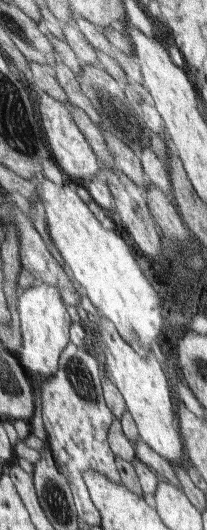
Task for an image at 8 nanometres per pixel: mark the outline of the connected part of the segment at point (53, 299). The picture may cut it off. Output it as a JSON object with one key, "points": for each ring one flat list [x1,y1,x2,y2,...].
{"points":[[37,282,31,288,20,290,16,310,19,313,19,325,23,343,19,350,20,364,24,371,41,377,51,376,59,369,60,357,67,349,71,319,61,303,61,293,45,283]]}

